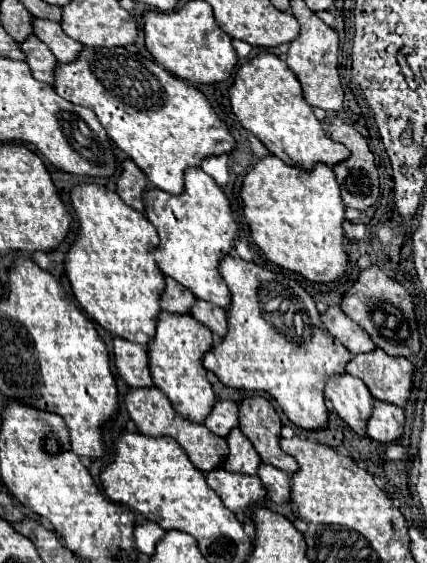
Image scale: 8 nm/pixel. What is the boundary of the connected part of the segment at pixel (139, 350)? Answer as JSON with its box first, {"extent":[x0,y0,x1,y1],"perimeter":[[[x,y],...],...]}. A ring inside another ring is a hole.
{"extent":[114,339,154,387],"perimeter":[[[114,339],[114,361],[120,377],[128,387],[154,387],[148,367],[148,349],[146,345],[130,343],[126,339]]]}

